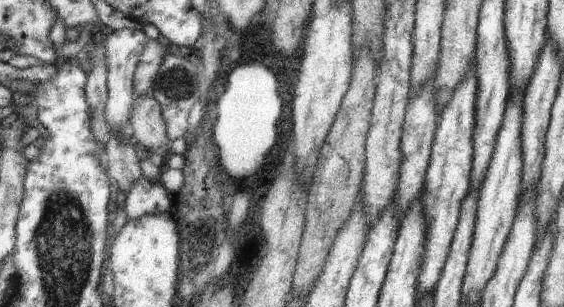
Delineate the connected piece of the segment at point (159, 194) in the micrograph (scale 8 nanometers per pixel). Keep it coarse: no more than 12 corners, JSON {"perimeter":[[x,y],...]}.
{"perimeter":[[140,176],[126,193],[129,219],[168,212],[172,197],[156,180]]}

